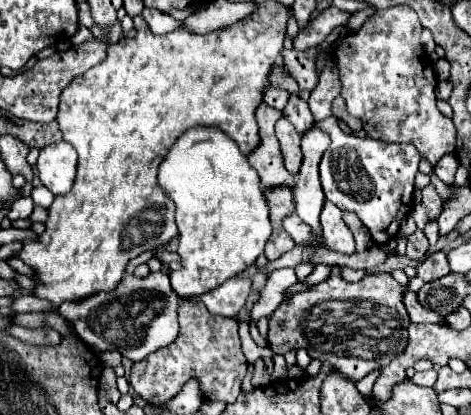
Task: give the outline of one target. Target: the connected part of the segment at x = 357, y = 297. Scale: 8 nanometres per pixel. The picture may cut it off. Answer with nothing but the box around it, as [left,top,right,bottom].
[268,252,450,382]

